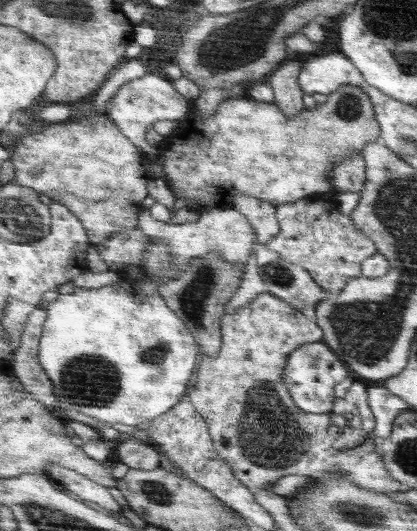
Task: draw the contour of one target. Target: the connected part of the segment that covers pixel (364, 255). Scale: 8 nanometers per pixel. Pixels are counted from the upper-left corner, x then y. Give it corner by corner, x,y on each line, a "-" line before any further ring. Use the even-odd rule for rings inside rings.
316,194
299,202
279,205
276,217
279,233
271,237
265,247
303,267
313,281
330,294
341,293
347,283
362,278
362,262
378,253
374,240
359,231
350,215
343,216
338,211
337,200
327,195

